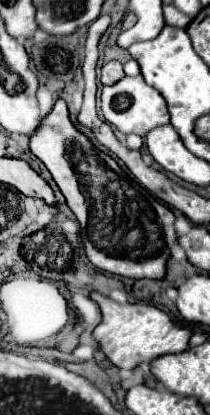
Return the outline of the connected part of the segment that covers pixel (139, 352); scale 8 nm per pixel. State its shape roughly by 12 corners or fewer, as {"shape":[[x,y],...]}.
{"shape":[[98,292],[92,338],[114,366],[132,370],[186,350],[192,332],[146,302]]}

